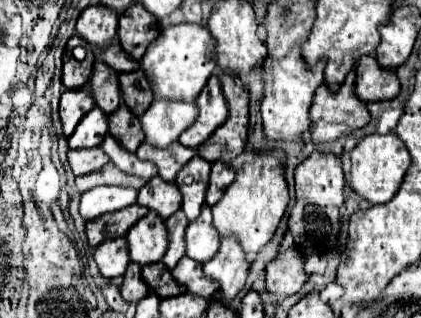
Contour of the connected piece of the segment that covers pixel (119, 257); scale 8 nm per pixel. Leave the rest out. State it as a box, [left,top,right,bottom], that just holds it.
[93,237,129,279]

